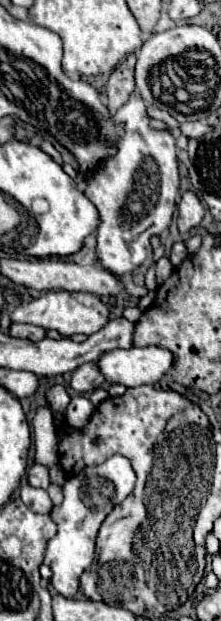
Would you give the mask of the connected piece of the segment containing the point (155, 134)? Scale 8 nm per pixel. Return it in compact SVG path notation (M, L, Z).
M139 92L129 96L117 110L115 120L125 126L123 140L117 144L117 154L89 176L85 196L101 216L101 226L97 228L97 258L107 270L121 276L147 262L147 258L151 258L149 238L169 228L179 192L179 166L171 130L151 128L151 118Z

